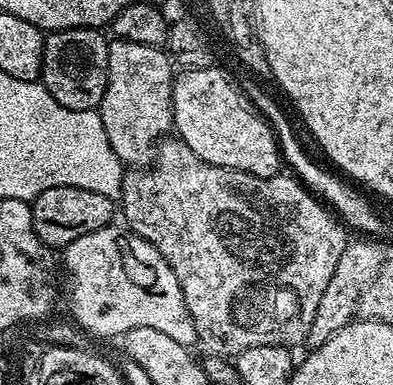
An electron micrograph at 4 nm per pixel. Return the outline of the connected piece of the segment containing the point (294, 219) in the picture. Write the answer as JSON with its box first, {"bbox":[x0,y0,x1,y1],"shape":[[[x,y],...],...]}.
{"bbox":[118,137,350,357],"shape":[[[168,137],[157,146],[156,158],[147,169],[132,169],[124,176],[118,200],[119,206],[124,206],[123,222],[130,228],[131,234],[150,241],[150,245],[154,245],[154,249],[162,253],[170,269],[174,269],[174,277],[178,277],[178,285],[186,301],[186,309],[194,321],[196,338],[212,350],[209,352],[213,356],[235,357],[244,350],[255,347],[296,349],[299,343],[307,344],[314,313],[318,313],[318,301],[322,301],[322,293],[326,293],[326,285],[330,285],[330,277],[334,277],[334,269],[338,269],[338,257],[342,257],[342,253],[349,245],[350,236],[347,235],[349,232],[345,224],[300,179],[287,174],[254,177],[250,173],[210,165],[210,161],[202,161],[202,157],[198,157],[198,153],[194,153],[194,149],[190,149],[190,145],[186,145],[179,137]]]}

